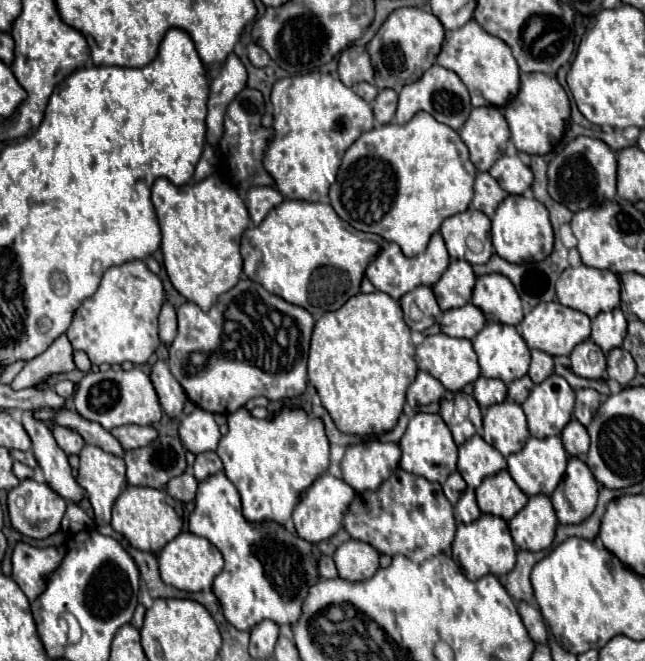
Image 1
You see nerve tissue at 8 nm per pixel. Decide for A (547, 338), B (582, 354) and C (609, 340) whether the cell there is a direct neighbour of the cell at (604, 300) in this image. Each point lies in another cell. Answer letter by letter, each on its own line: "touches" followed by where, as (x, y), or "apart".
A: touches (574, 309)
B: apart
C: touches (605, 311)

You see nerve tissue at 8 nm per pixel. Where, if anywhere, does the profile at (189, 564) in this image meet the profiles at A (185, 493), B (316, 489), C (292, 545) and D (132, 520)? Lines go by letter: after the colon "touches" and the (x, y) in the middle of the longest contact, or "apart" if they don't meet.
A: apart
B: apart
C: touches (216, 547)
D: touches (170, 541)

